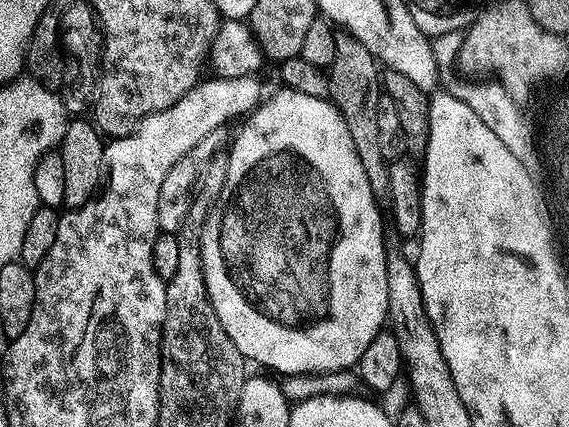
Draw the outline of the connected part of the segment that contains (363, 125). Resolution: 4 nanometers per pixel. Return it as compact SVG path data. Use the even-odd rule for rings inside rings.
M338 33L335 37L335 60L328 68L330 96L338 112L342 115L344 125L348 125L348 133L352 133L352 145L356 145L356 153L360 157L360 165L364 165L364 173L368 173L368 181L377 196L385 196L388 192L388 159L381 151L380 126L378 117L378 95L380 97L380 64L372 53L356 37Z

